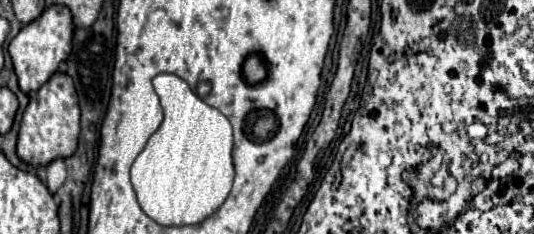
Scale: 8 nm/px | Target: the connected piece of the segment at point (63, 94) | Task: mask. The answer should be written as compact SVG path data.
M54 74L38 92L30 96L30 104L24 110L20 122L16 154L22 162L38 168L48 166L58 158L70 158L76 152L80 136L80 108L74 82L68 74Z

